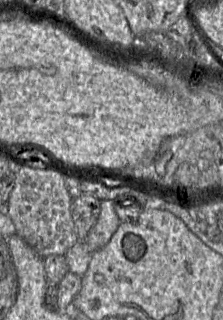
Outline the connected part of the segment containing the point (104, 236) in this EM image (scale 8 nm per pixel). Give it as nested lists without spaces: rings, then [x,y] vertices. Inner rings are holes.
[[[102,200],[100,214],[96,224],[91,228],[84,242],[87,249],[93,253],[104,247],[118,229],[120,219],[114,208],[114,201]]]

